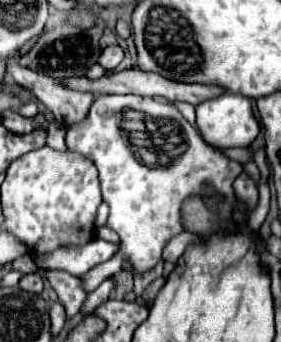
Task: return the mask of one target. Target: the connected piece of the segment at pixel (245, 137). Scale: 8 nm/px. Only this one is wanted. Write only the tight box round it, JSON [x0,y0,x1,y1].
[196,93,260,149]

